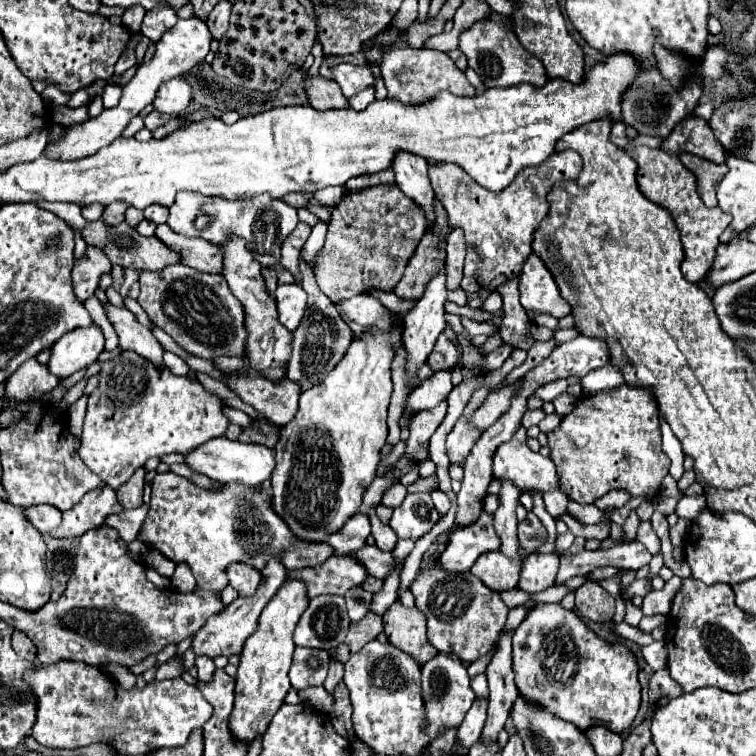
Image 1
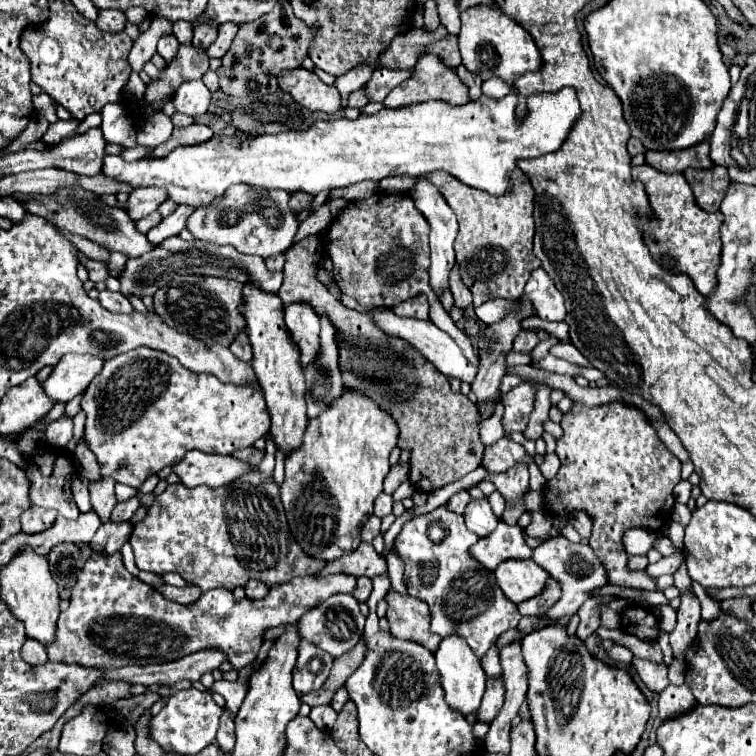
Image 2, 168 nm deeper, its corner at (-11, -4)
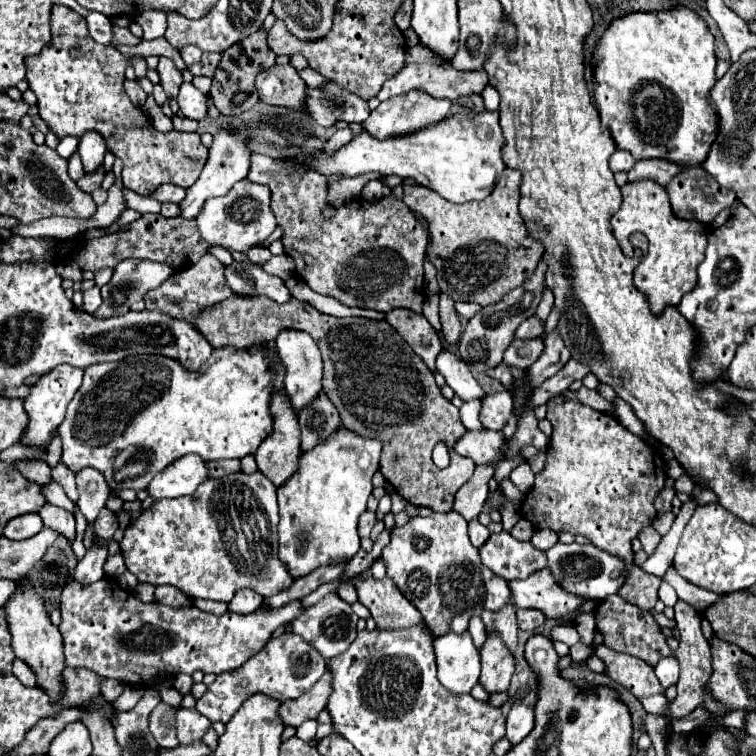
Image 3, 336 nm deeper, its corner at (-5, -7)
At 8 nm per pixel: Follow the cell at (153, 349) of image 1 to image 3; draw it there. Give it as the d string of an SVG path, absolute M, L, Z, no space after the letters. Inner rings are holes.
M92 286L90 290L86 290L86 292L82 292L82 296L84 296L84 308L86 308L86 312L94 312L100 304L102 304L102 296L100 296L100 288L98 286Z

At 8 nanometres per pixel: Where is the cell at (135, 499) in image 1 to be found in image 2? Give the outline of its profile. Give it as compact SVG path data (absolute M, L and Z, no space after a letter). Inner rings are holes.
M136 495L136 497L130 497L128 501L122 501L122 503L118 503L118 505L114 507L110 519L112 519L112 521L128 521L128 519L132 519L132 515L136 513L138 507L140 507L138 495Z

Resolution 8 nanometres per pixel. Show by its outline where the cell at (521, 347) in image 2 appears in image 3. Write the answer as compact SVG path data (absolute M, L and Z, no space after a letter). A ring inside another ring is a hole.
M532 316L528 320L524 320L518 330L516 330L516 338L520 340L528 340L528 338L538 338L544 332L544 320L538 320L538 316Z

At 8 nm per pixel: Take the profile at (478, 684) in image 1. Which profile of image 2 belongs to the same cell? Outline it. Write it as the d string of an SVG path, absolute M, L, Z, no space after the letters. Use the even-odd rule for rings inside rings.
M492 647L492 649L482 657L482 669L484 669L484 673L486 673L488 679L500 677L500 659L498 659L496 647Z

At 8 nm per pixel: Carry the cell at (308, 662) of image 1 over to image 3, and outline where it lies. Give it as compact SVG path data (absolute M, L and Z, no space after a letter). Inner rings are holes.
M286 632L280 638L272 638L262 652L252 656L238 670L218 674L216 680L208 686L206 694L196 702L196 708L210 722L228 724L228 720L236 714L242 702L252 694L262 692L282 704L286 700L294 700L304 692L308 692L324 672L326 672L326 660L322 658L322 654L316 652L314 646L310 646L310 642L302 640L302 636L294 632Z

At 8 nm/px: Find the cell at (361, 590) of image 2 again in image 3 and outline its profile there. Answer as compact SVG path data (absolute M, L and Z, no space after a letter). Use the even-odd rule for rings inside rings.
M342 582L342 584L338 586L336 594L338 594L344 602L348 602L348 604L354 604L354 602L358 600L358 598L356 598L356 590L354 590L354 586L352 586L350 582Z

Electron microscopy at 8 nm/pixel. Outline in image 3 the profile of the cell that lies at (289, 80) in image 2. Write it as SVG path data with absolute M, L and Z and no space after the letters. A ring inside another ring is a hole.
M290 64L262 70L256 76L256 88L260 100L266 104L286 106L294 110L300 110L304 106L306 84Z

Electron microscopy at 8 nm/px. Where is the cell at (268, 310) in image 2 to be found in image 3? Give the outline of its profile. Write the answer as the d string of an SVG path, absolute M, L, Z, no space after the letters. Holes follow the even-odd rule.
M276 394L272 398L272 414L274 414L274 430L260 444L254 458L256 458L258 470L274 486L282 486L294 474L294 470L298 468L298 460L300 460L300 428L298 428L298 420L294 416L294 408L292 408L292 404L288 402L288 398L284 394Z

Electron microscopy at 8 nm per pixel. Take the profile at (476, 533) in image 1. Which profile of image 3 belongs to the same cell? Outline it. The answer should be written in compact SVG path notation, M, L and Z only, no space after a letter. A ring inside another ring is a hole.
M506 530L492 534L480 548L480 558L486 568L504 580L526 578L546 568L546 554L530 542L514 540Z

